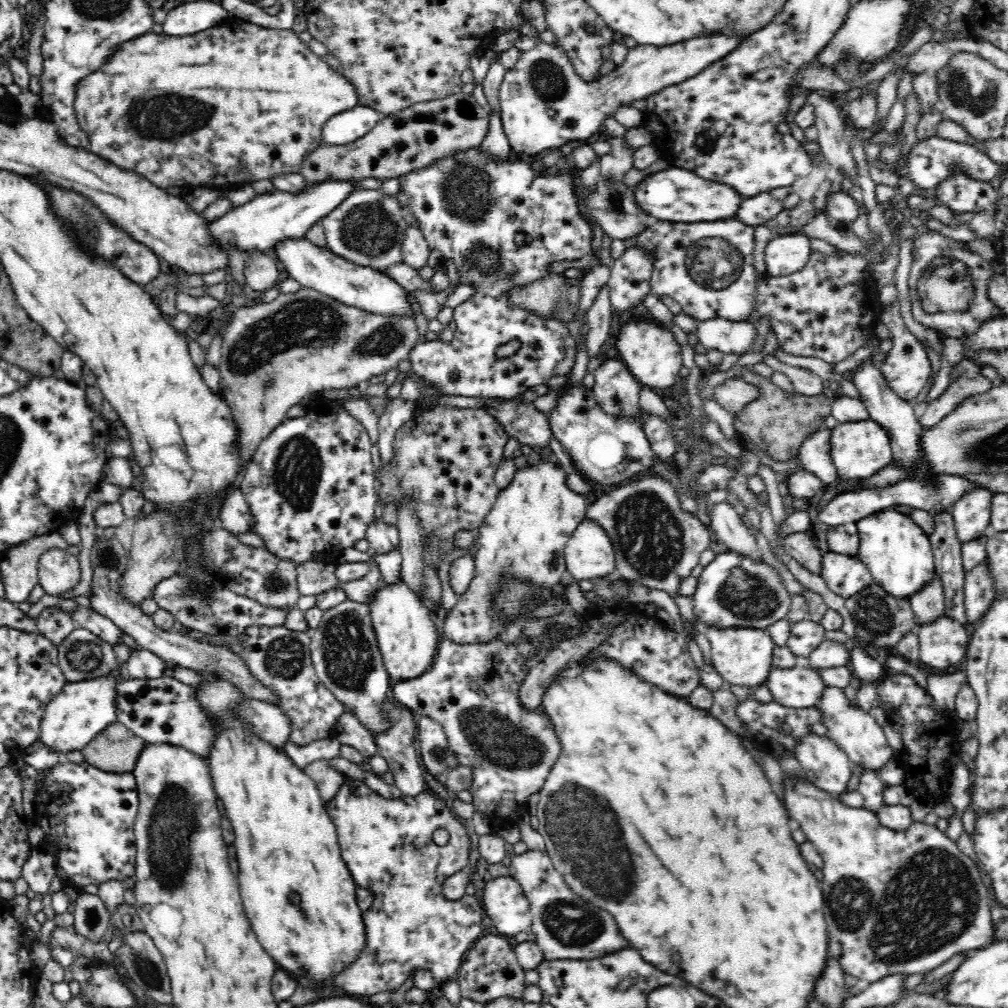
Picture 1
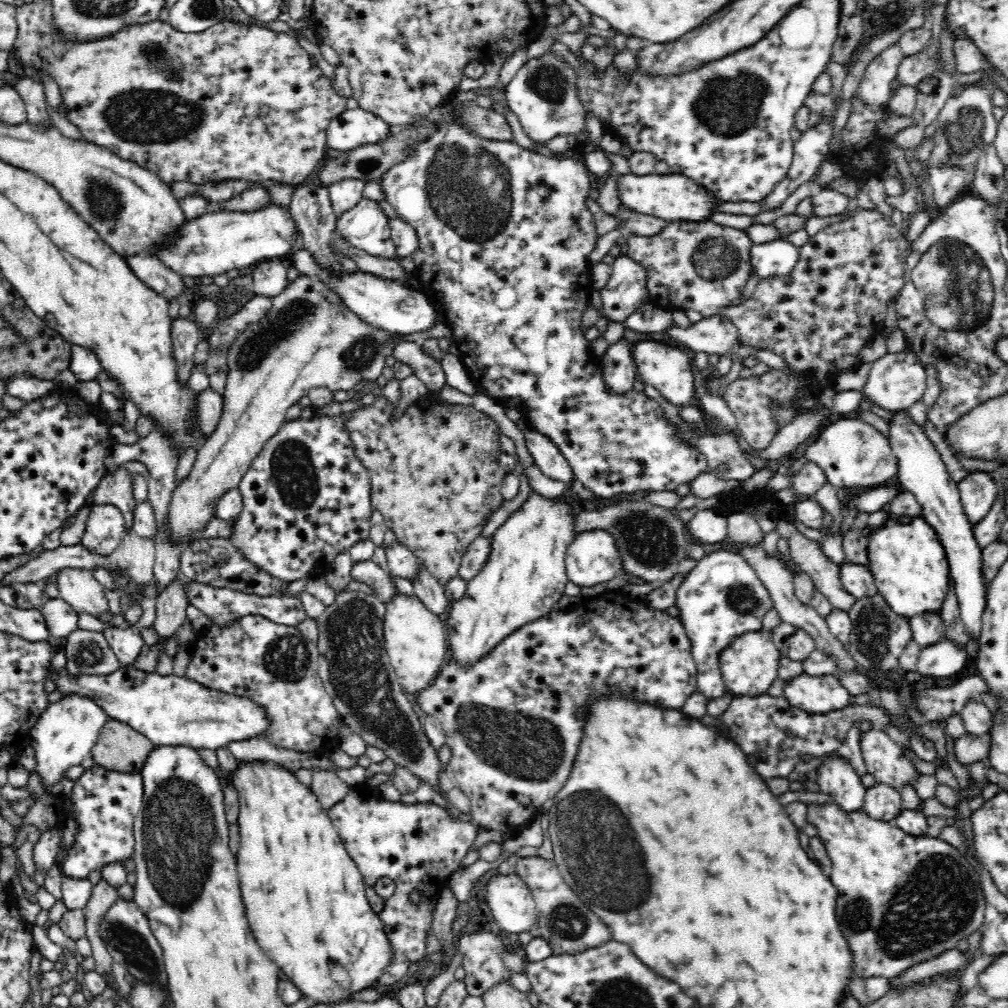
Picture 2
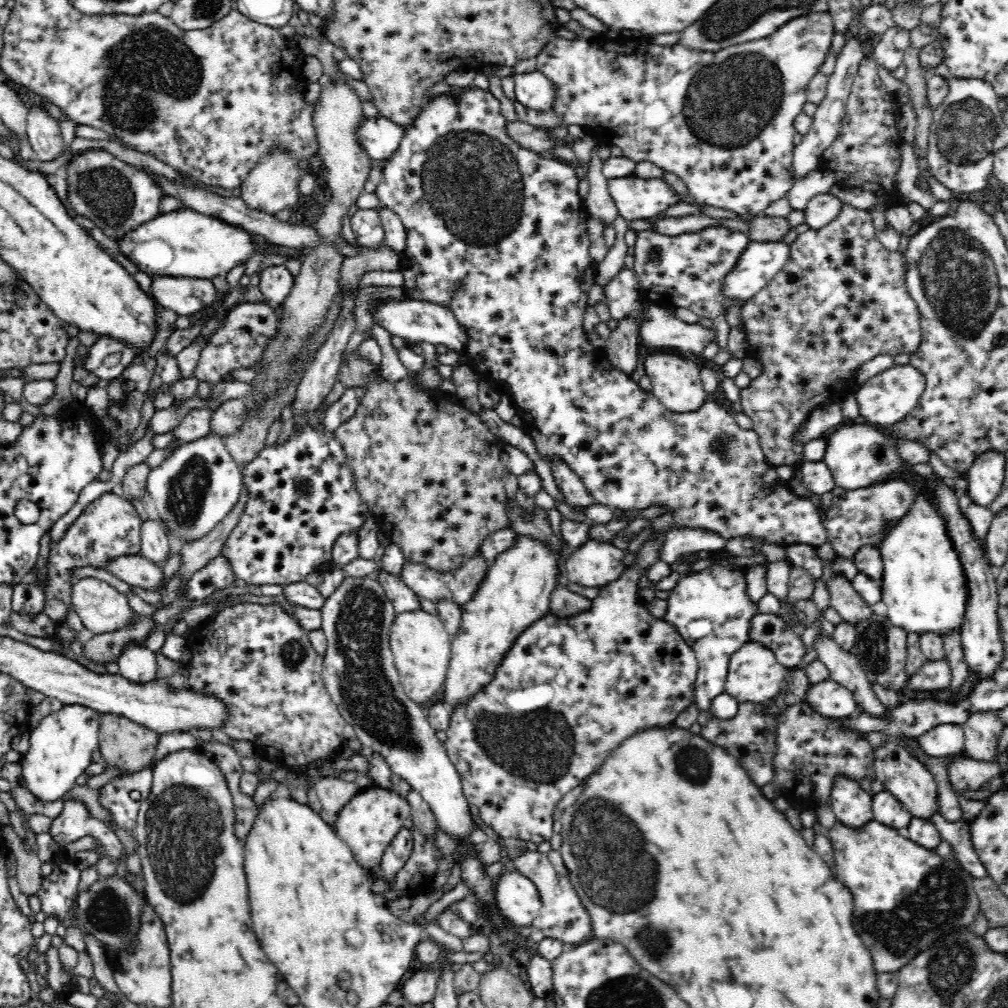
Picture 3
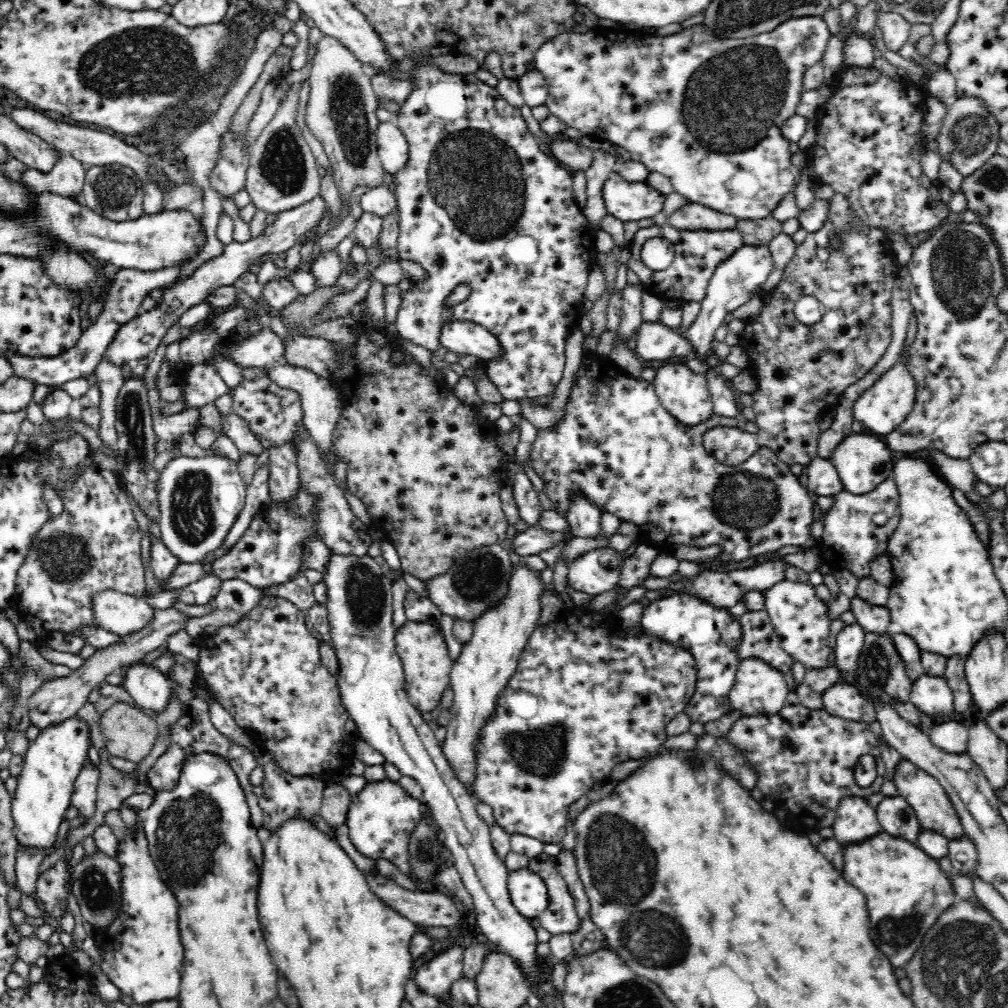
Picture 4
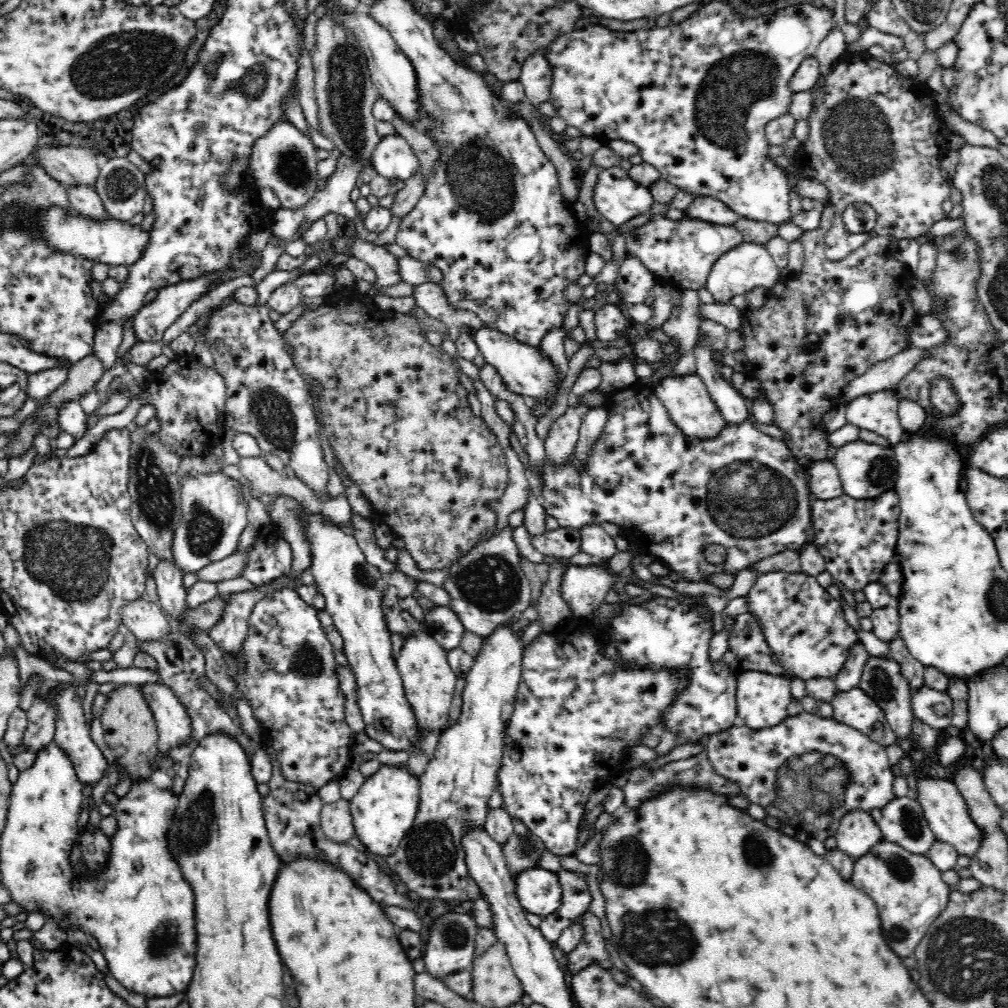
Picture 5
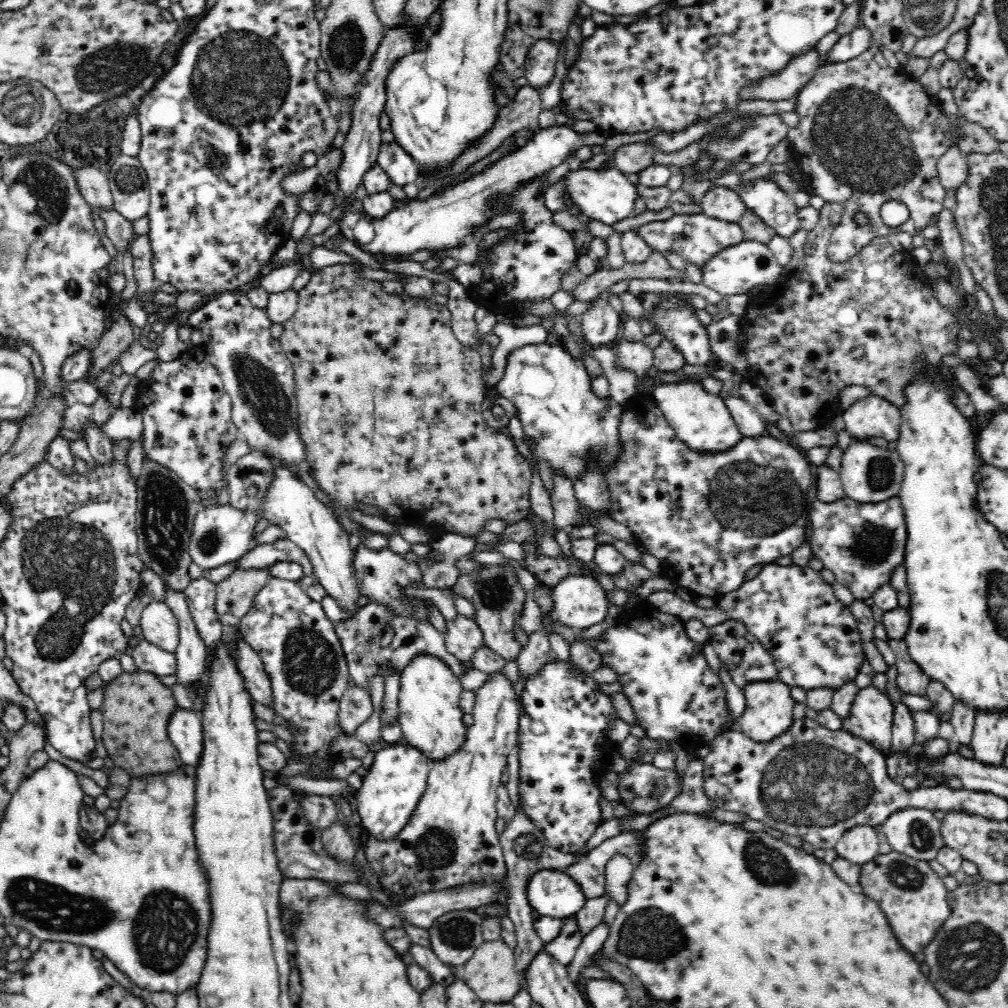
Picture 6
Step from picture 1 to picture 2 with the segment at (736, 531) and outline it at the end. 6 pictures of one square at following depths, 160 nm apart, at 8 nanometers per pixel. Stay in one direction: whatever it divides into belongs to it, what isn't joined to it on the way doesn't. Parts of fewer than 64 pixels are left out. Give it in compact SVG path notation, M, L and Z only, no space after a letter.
M724 538L724 545L727 551L733 552L742 556L748 562L748 565L753 568L764 587L770 592L770 597L774 601L774 609L780 614L782 623L789 623L793 626L808 632L811 638L814 639L816 648L823 650L826 654L831 654L837 658L839 670L858 670L856 668L856 661L850 657L846 647L830 633L824 617L820 616L816 610L812 609L809 605L802 604L795 596L793 572L784 566L783 562L776 560L776 558L767 556L766 550L762 544L758 545L734 545L730 543L727 538Z

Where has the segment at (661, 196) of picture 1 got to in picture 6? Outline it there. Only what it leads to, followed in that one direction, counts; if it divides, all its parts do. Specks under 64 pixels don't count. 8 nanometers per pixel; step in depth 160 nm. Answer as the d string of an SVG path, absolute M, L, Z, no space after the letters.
M606 164L598 169L576 169L567 174L566 190L572 202L588 218L599 220L604 224L616 224L628 218L633 212L637 199L640 197L637 184L632 183L626 174Z

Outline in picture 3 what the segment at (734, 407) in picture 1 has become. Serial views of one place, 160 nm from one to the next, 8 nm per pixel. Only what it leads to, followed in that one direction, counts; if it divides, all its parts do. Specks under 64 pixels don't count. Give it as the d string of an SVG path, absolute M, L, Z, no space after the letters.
M843 204L842 212L832 220L830 224L819 228L818 230L809 229L798 235L798 238L790 245L791 255L785 267L766 283L766 286L756 292L756 296L752 296L750 300L746 300L740 308L740 321L744 334L746 334L746 342L748 342L748 354L750 357L758 360L762 364L762 372L755 379L751 379L750 384L746 388L739 388L738 401L741 404L741 412L746 414L753 422L753 431L758 434L762 453L773 466L780 465L798 465L802 458L802 445L792 443L792 434L798 430L798 426L808 418L808 414L812 412L812 406L822 404L822 392L830 390L830 388L838 388L838 382L848 380L850 376L854 376L854 372L868 360L872 360L874 356L879 354L894 355L900 353L910 354L918 351L920 345L920 323L918 323L918 309L916 303L912 301L910 293L908 293L905 283L906 276L906 259L905 253L900 249L889 250L884 247L876 237L876 229L874 228L874 220L870 216L868 210L861 210Z

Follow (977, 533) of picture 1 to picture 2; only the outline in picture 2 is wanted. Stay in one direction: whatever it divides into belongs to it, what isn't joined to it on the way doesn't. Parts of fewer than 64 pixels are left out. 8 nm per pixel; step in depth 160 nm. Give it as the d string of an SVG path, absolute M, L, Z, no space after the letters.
M986 472L968 473L957 485L962 509L974 526L991 511L999 497L999 488Z

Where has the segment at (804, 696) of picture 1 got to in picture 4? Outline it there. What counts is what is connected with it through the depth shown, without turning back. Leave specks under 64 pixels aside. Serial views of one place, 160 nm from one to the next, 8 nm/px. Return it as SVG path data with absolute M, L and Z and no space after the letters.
M838 682L829 687L822 695L822 710L828 714L846 720L861 720L872 722L876 720L876 713L872 703L859 694L859 690L851 684Z

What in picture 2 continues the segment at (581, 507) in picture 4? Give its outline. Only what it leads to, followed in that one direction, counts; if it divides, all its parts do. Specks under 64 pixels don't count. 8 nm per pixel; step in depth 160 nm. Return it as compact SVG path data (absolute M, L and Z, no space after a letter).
M531 425L524 431L524 436L526 448L542 474L570 485L575 474L560 449Z

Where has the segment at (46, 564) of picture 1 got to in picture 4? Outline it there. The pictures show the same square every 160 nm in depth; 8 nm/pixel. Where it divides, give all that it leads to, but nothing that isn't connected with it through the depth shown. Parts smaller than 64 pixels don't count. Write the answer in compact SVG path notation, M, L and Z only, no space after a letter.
M107 589L90 599L95 615L95 627L124 636L139 632L154 617L155 611L142 597Z

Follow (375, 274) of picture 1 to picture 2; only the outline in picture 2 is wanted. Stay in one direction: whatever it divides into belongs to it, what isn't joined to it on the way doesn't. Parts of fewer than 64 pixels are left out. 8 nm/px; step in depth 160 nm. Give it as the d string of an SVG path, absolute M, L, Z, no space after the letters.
M307 248L293 250L289 257L292 265L298 270L298 274L326 283L330 287L330 291L336 293L352 312L355 312L370 326L407 335L412 332L428 330L430 326L436 324L436 320L441 320L441 317L436 317L439 315L439 309L435 307L431 299L398 281L374 276L363 270L354 270L354 272L342 270L339 272L333 268L326 268L317 262L315 256L312 256Z

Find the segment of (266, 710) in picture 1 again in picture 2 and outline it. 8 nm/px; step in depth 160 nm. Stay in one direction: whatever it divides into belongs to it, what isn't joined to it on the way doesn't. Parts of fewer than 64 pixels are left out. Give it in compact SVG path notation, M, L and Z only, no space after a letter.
M123 665L120 669L116 670L116 672L107 675L108 676L80 675L78 676L78 678L71 678L71 676L68 675L68 671L64 670L62 674L60 674L58 678L56 678L56 684L58 685L57 688L60 689L64 693L64 695L72 695L73 693L76 693L78 695L86 696L88 697L88 699L94 700L96 704L99 704L102 707L102 710L104 710L104 712L109 716L110 719L114 719L120 721L121 723L128 724L130 728L136 730L136 732L139 732L141 735L146 736L146 738L152 741L152 743L154 743L154 746L156 747L187 746L192 749L196 749L201 753L203 753L206 749L214 749L216 751L222 746L227 747L227 745L230 742L234 742L234 740L248 740L249 738L254 738L255 736L260 738L260 736L262 736L271 725L271 720L269 719L265 708L263 706L260 706L257 702L254 702L253 700L250 700L245 697L230 695L224 692L212 691L208 688L205 688L203 685L197 684L195 681L192 680L187 680L184 677L179 678L178 676L173 674L171 676L159 676L159 674L156 674L154 672L151 673L150 671L143 671L140 669L135 669L131 666Z

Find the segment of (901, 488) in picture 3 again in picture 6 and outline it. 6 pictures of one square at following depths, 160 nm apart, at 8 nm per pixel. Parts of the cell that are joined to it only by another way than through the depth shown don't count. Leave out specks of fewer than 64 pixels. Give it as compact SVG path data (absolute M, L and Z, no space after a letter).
M845 496L830 503L814 501L809 508L806 542L813 554L824 564L824 569L832 571L836 576L836 582L846 587L858 600L872 597L880 586L891 580L895 568L904 563L906 536L904 510L899 496L892 496L878 503L858 503Z

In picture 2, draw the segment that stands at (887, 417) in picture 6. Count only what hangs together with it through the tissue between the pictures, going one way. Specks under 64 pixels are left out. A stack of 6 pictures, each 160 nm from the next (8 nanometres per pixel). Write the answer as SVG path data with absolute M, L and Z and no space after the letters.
M906 348L895 354L887 353L871 363L866 384L861 388L863 398L873 400L884 410L907 410L921 400L926 388L926 368L920 359Z

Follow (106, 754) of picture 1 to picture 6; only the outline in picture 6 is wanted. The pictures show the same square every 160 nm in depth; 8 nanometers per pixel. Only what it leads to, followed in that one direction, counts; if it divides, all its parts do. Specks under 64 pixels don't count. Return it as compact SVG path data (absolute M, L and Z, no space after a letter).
M138 669L122 673L104 686L106 696L100 707L103 714L102 740L115 766L124 769L132 778L170 773L184 764L166 733L170 712L177 704L172 690L157 677Z

